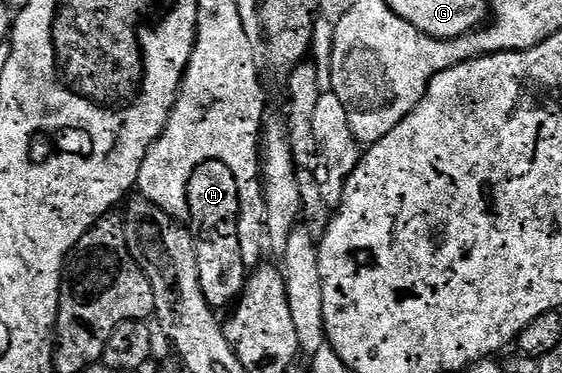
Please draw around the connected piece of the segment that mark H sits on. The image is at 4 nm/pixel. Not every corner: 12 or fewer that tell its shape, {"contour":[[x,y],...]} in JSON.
{"contour":[[232,168],[188,180],[204,300],[222,312],[248,277]]}

